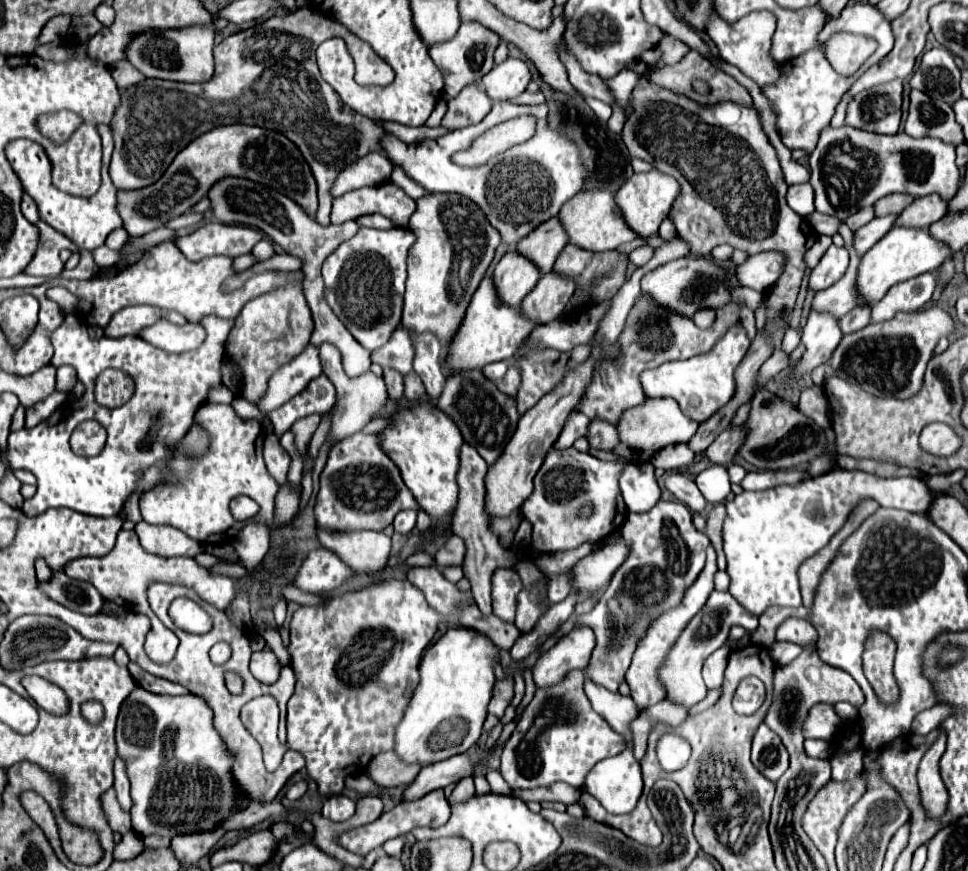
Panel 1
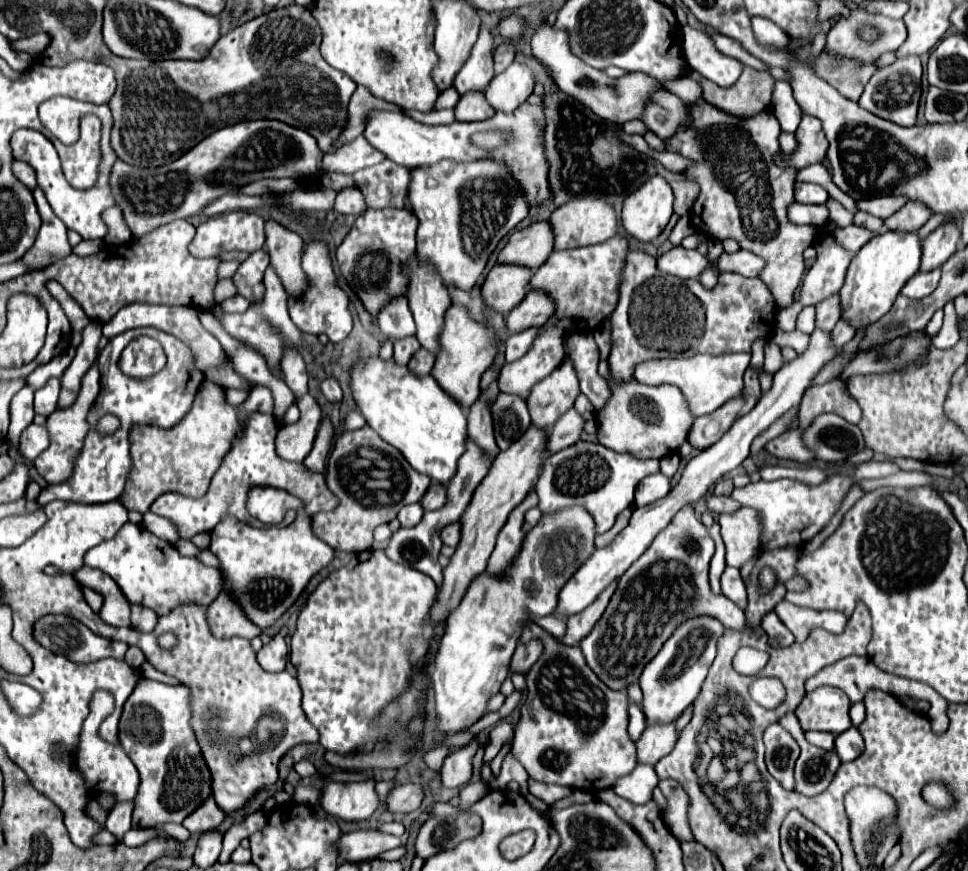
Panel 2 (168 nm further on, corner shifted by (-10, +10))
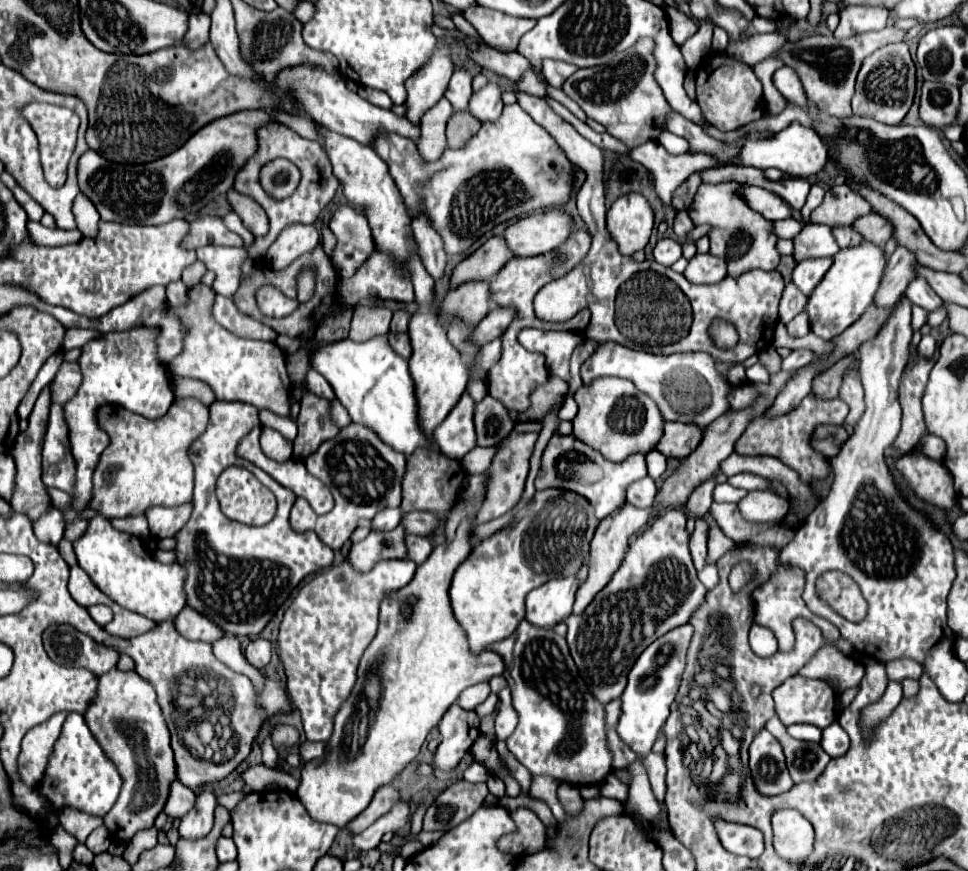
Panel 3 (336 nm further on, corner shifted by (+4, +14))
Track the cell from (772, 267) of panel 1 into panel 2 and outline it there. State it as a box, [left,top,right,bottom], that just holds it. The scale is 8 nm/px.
[718,249,764,277]

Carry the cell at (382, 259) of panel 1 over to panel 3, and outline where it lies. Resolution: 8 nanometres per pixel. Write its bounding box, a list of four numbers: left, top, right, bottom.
[328,205,374,279]

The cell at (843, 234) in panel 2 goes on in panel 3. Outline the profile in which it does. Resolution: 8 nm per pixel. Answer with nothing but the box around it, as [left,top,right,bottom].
[792,223,838,263]

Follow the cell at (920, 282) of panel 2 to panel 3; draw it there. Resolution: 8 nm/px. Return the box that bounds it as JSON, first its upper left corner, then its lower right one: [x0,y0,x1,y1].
[906,279,942,311]

